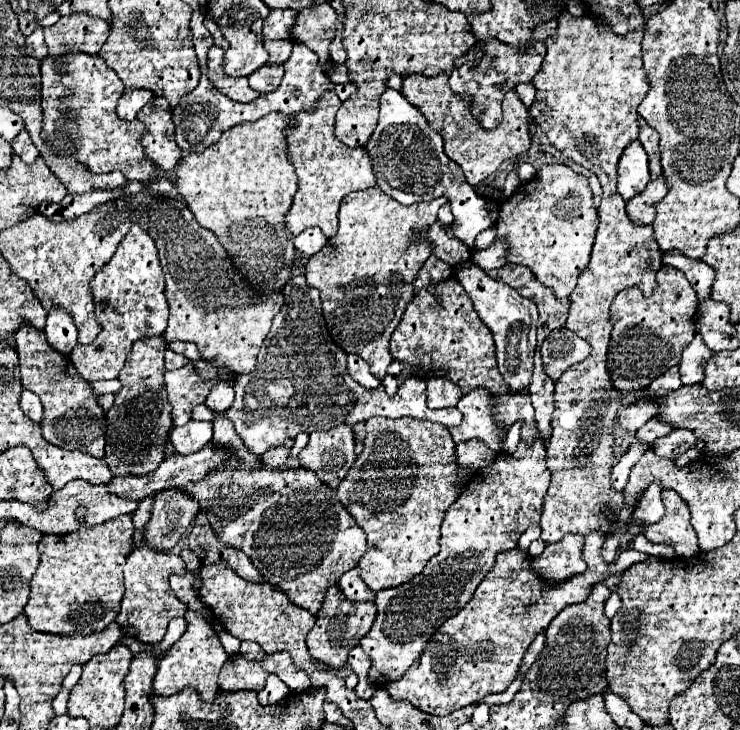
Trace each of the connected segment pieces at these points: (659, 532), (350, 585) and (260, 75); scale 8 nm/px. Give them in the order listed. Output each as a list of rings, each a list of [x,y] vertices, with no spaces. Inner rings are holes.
[[[662,491],[662,501],[666,507],[664,517],[644,527],[644,535],[650,543],[670,543],[678,557],[694,557],[700,553],[696,531],[690,525],[688,505],[676,495],[676,491]]]
[[[354,567],[352,571],[344,573],[340,577],[340,587],[344,591],[344,595],[354,601],[354,603],[362,603],[362,601],[374,601],[376,591],[372,591],[362,579],[360,579],[360,569]]]
[[[264,65],[264,67],[256,69],[248,77],[248,81],[250,81],[252,89],[256,89],[258,93],[266,93],[266,91],[274,91],[276,87],[280,87],[282,75],[284,75],[282,65]]]

